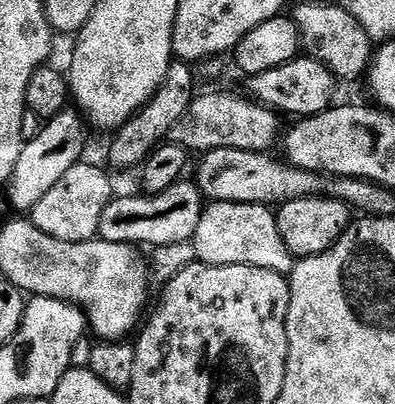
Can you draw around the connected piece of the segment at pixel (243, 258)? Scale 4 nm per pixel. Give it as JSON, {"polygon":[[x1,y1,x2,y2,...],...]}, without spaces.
{"polygon":[[215,201,206,204,202,211,202,218,199,219,198,230,192,237,191,247,197,252,196,260,207,265,254,265,288,275,293,272,295,264,293,254,287,251,287,243,283,243,283,235,279,235,277,214,268,205,231,203,230,201]]}

